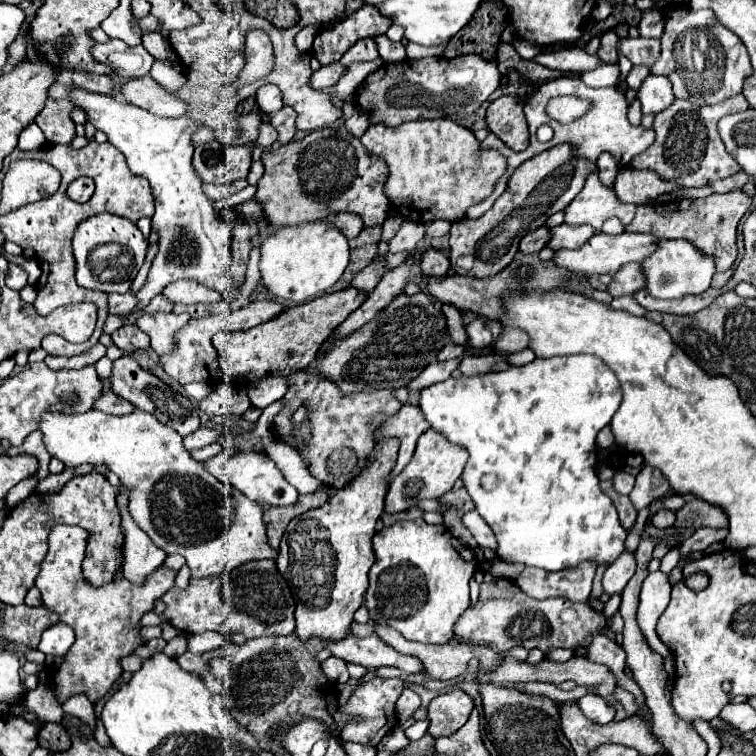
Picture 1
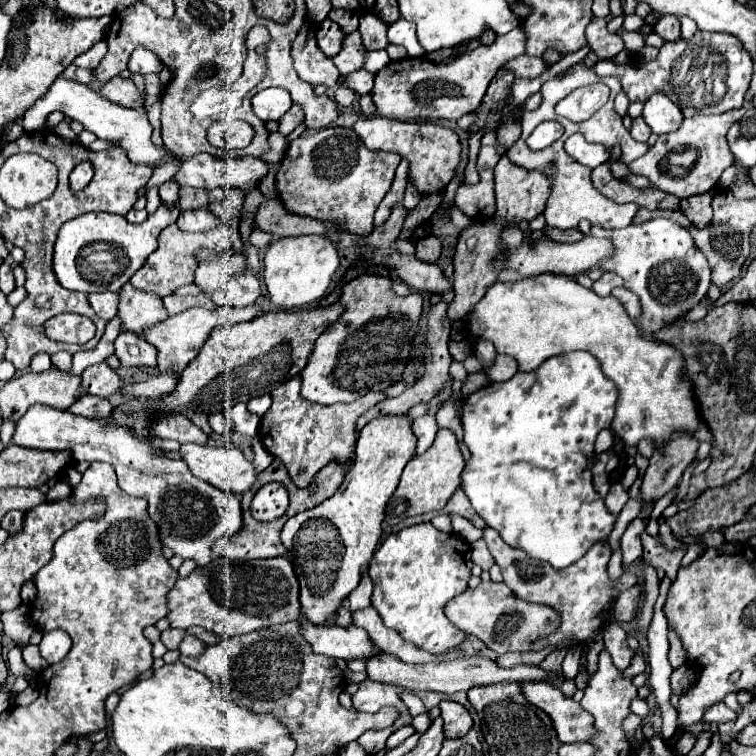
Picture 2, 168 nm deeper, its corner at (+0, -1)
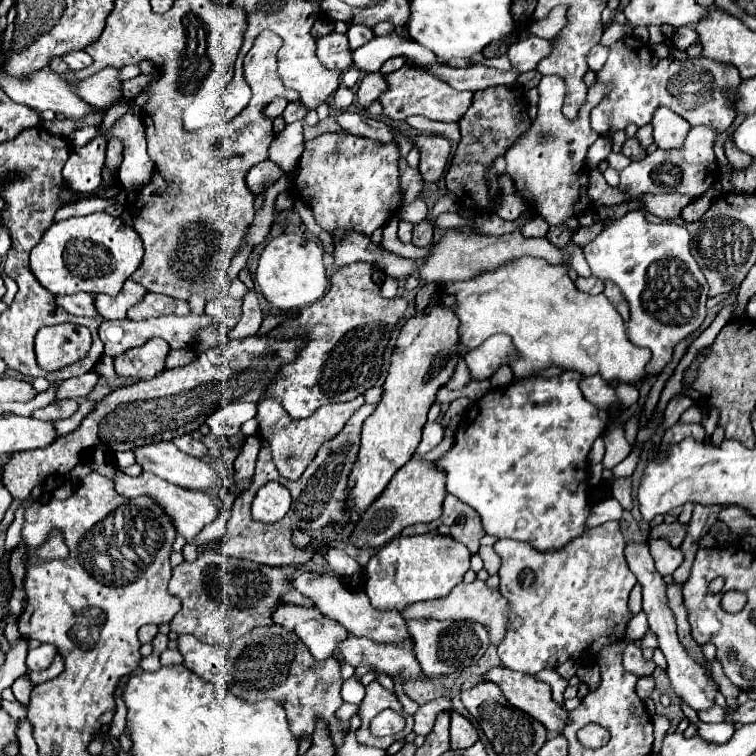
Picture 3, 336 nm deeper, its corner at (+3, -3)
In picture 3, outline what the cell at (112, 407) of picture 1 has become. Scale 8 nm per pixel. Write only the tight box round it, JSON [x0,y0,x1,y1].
[32,399,78,421]

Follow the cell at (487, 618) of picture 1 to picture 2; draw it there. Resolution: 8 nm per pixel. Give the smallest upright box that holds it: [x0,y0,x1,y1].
[445,581,561,655]

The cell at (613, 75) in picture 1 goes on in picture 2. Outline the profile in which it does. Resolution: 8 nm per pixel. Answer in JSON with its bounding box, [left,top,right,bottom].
[593,31,753,117]

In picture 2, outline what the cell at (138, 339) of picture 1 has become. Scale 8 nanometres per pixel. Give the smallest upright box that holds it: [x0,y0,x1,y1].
[115,331,157,367]

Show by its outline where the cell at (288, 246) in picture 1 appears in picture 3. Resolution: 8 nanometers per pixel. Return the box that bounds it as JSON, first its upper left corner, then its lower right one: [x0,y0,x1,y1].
[256,235,326,311]

